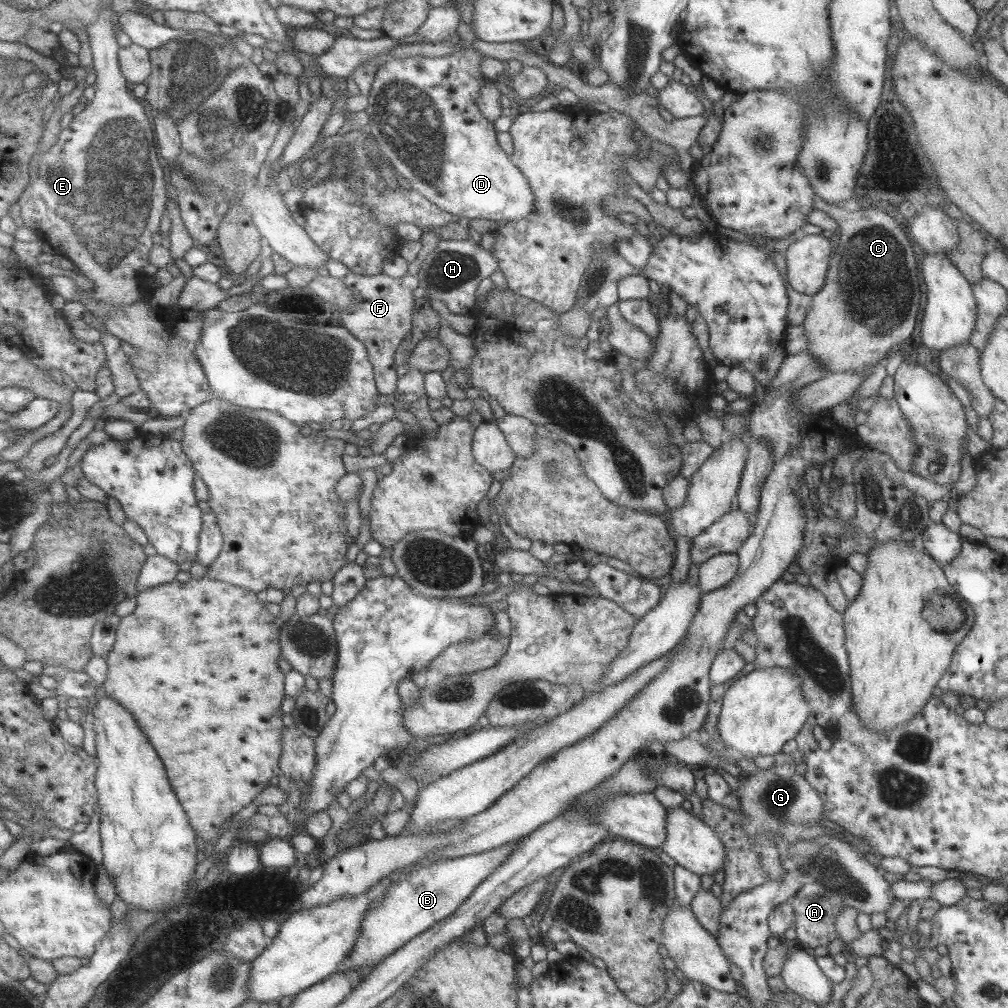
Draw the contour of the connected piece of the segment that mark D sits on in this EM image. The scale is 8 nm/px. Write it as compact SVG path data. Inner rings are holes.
M462 23L459 27L458 34L460 40L464 44L459 50L452 52L447 56L430 57L417 55L402 59L395 59L380 64L375 82L372 84L372 89L368 97L370 98L370 106L365 110L370 116L369 128L373 138L377 140L384 156L393 164L397 173L404 177L411 185L411 188L417 190L431 200L433 204L451 214L469 219L485 219L486 221L500 220L523 220L525 216L531 216L531 212L535 212L535 192L530 186L530 181L527 180L522 169L518 167L506 153L506 149L502 147L498 139L498 132L495 130L495 124L487 117L483 116L482 109L479 106L478 100L482 96L482 86L486 84L486 75L483 72L482 60L483 53L476 51L474 42L478 39L475 29L470 24Z

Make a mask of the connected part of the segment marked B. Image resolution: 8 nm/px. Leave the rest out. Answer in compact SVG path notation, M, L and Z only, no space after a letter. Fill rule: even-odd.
M520 841L504 844L481 854L447 859L428 864L414 870L399 882L396 882L386 896L376 900L373 908L363 921L363 930L352 954L352 968L367 976L372 968L388 956L404 948L411 940L430 930L440 920L454 914L459 907L476 891L476 888L503 866Z

